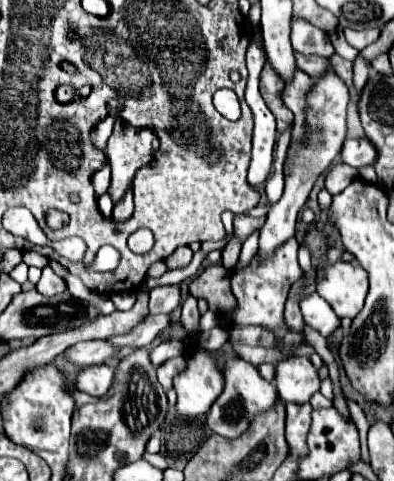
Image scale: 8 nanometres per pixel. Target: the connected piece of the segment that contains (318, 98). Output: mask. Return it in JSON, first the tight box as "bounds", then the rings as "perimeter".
{"bounds":[257,72,349,258],"perimeter":[[[327,72],[323,74],[317,82],[315,82],[315,90],[309,92],[307,96],[309,102],[309,126],[317,130],[317,134],[311,138],[309,144],[305,146],[295,146],[291,150],[291,160],[285,166],[285,192],[281,196],[281,200],[271,206],[267,220],[263,224],[263,228],[259,230],[259,250],[257,250],[257,258],[267,258],[275,252],[275,248],[283,246],[283,242],[287,242],[289,238],[295,236],[295,222],[297,222],[297,214],[303,208],[317,176],[327,170],[327,166],[337,158],[343,142],[345,142],[345,112],[347,112],[347,102],[349,102],[349,92],[347,86],[341,82],[341,78],[335,72]]]}

